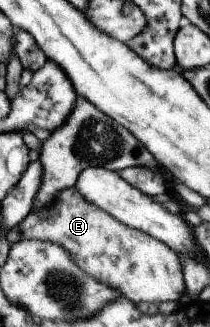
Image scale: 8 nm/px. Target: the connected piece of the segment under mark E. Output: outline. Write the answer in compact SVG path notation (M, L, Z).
M76 186L60 191L56 195L56 201L50 207L33 211L20 225L22 240L54 241L60 243L62 247L72 255L72 259L94 279L112 285L124 293L135 304L140 301L147 303L164 303L166 301L177 301L179 304L184 300L187 292L187 285L182 263L177 253L157 237L152 237L147 233L142 233L138 229L132 229L124 223L120 223L111 213L106 213L104 209L92 205L86 201Z

